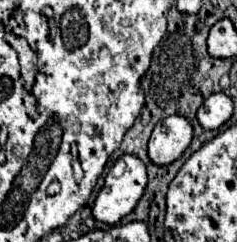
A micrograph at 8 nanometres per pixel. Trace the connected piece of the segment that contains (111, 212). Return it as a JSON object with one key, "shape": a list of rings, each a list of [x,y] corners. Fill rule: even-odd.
{"shape":[[[123,155],[123,161],[127,165],[125,173],[121,177],[113,177],[109,173],[93,205],[95,219],[109,225],[115,225],[119,219],[131,213],[147,187],[143,161],[135,155]]]}

